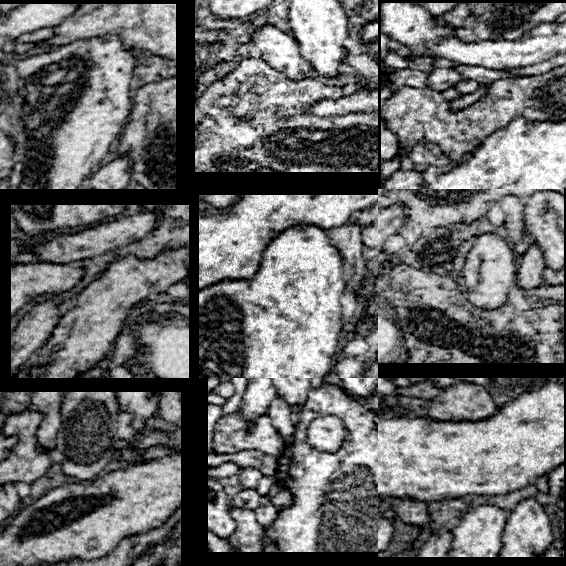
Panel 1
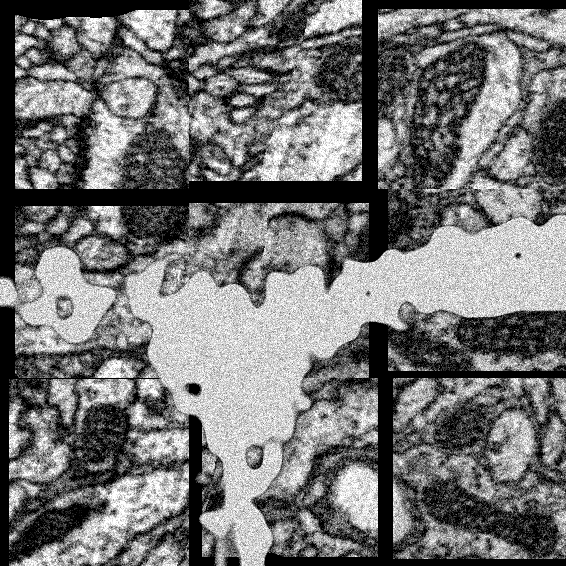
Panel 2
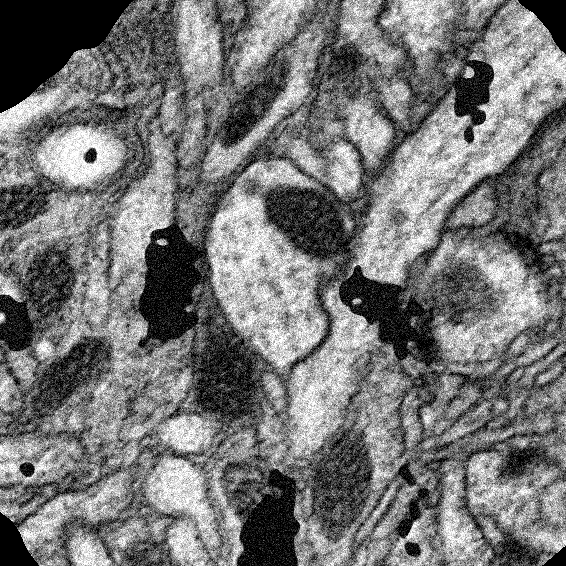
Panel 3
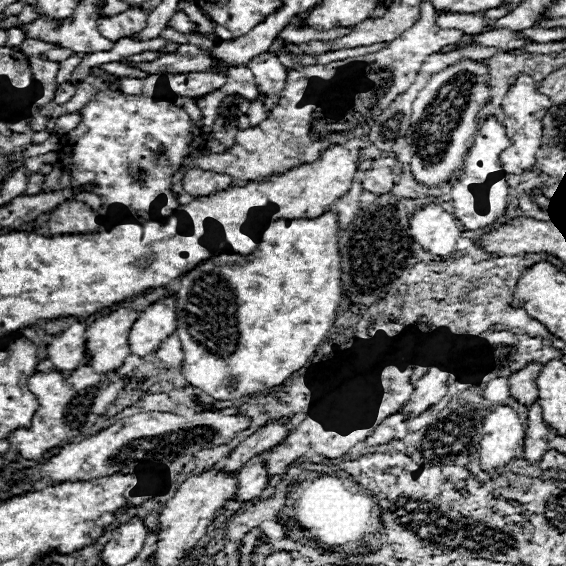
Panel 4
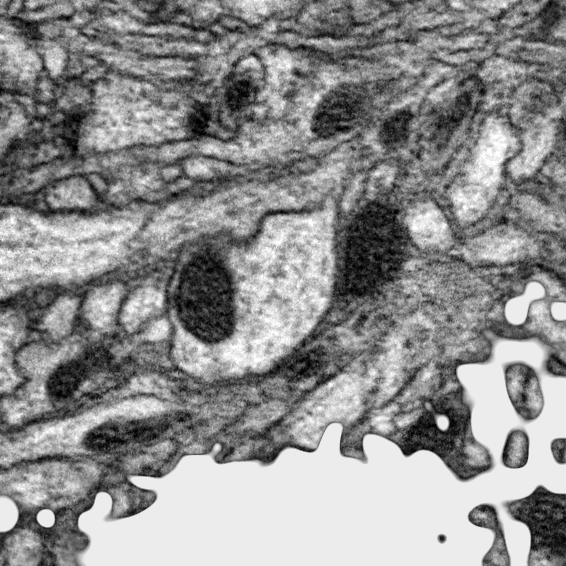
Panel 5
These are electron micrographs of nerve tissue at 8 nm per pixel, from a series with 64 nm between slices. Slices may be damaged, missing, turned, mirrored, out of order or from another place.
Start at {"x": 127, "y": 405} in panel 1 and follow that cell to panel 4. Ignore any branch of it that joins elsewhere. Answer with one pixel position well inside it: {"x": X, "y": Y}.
{"x": 157, "y": 324}

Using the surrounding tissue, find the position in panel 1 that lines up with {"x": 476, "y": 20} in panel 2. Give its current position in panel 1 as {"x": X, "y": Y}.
{"x": 81, "y": 29}

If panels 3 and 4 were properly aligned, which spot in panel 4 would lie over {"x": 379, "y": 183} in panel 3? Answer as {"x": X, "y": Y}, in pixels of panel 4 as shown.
{"x": 133, "y": 301}

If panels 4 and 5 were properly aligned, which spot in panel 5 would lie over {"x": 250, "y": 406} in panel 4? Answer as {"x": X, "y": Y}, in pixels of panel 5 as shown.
{"x": 234, "y": 395}

